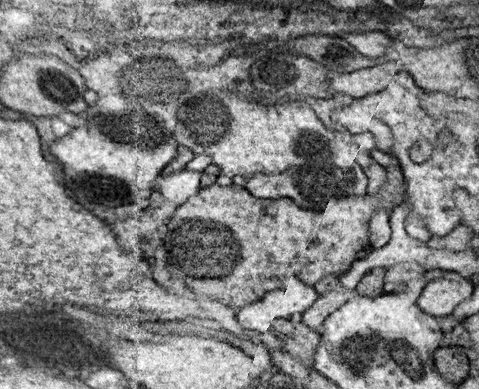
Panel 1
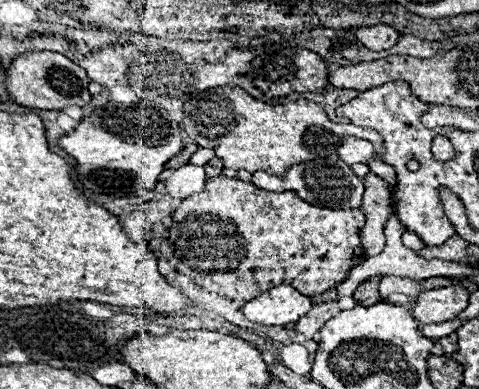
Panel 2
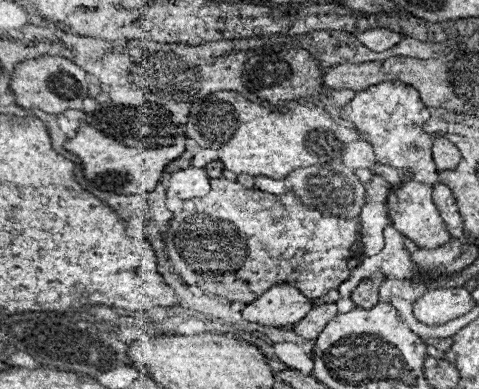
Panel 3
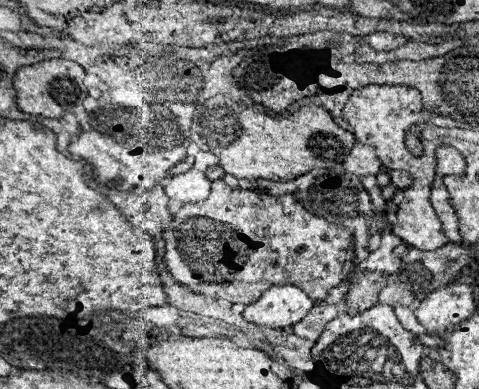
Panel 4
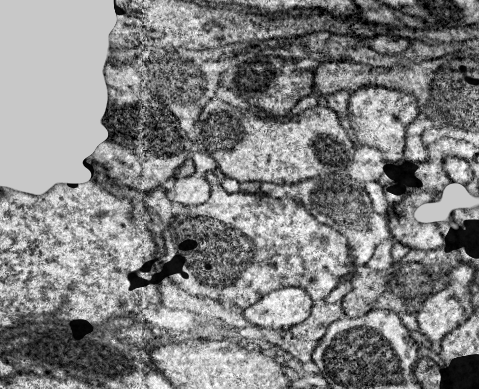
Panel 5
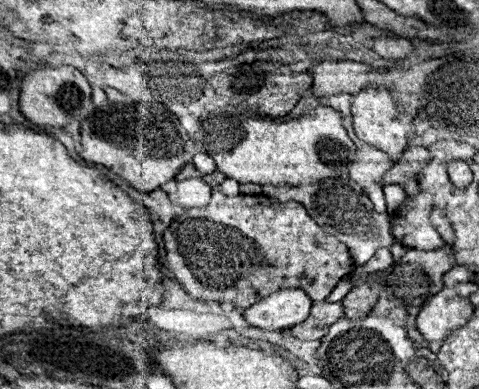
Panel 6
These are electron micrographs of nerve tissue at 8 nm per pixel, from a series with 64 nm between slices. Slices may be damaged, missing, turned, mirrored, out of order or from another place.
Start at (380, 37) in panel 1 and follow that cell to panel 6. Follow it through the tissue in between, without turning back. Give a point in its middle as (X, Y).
(395, 49)

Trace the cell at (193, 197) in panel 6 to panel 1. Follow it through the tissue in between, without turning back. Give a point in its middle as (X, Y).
(177, 188)

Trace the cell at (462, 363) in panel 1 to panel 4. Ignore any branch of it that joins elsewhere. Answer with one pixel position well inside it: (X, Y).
(436, 375)

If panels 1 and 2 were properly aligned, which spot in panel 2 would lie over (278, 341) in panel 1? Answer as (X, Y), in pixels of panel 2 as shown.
(273, 349)

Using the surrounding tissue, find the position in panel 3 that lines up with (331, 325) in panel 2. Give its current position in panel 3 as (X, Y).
(331, 325)

